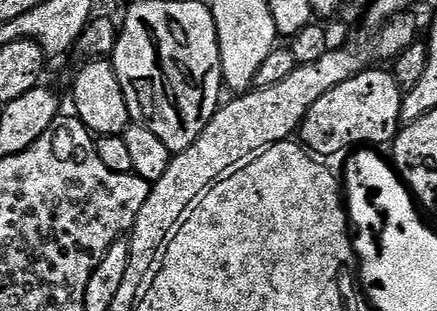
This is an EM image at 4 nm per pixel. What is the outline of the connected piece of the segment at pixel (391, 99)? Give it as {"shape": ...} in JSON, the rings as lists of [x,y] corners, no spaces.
{"shape":[[[376,66],[366,72],[358,73],[354,78],[334,86],[314,106],[308,108],[304,123],[298,132],[307,137],[308,144],[320,152],[333,152],[345,144],[356,140],[376,140],[382,146],[388,146],[396,139],[400,131],[400,101],[402,89],[391,71]]]}

